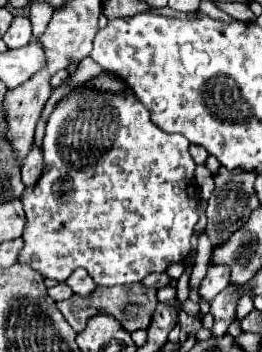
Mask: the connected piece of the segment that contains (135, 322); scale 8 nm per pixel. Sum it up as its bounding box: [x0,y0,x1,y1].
[57,284,157,332]

